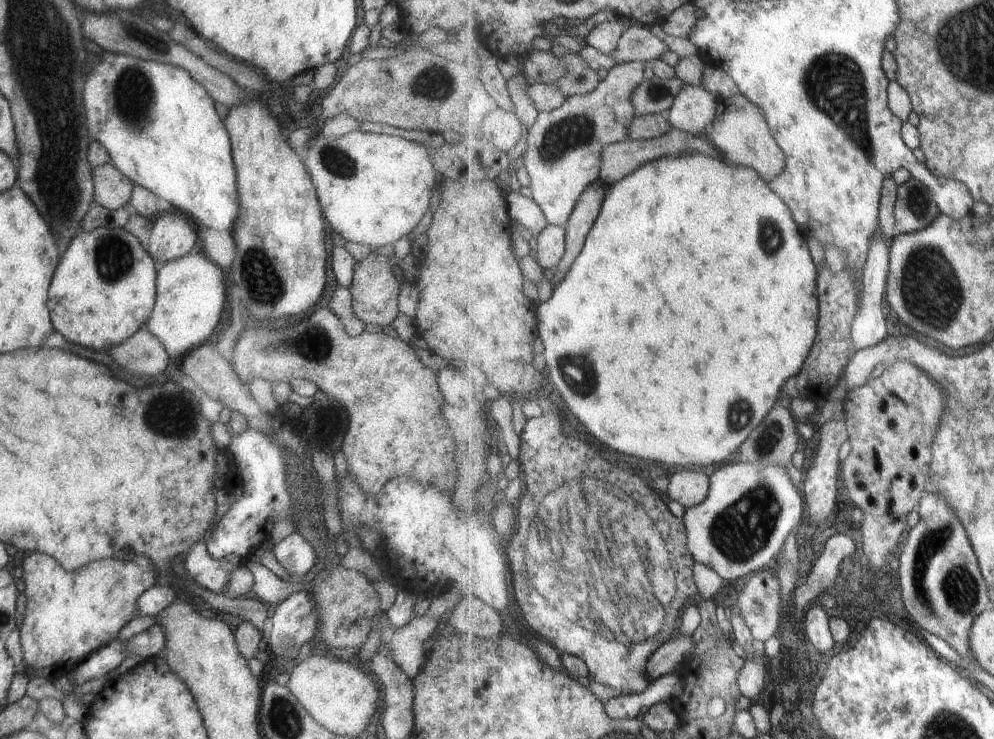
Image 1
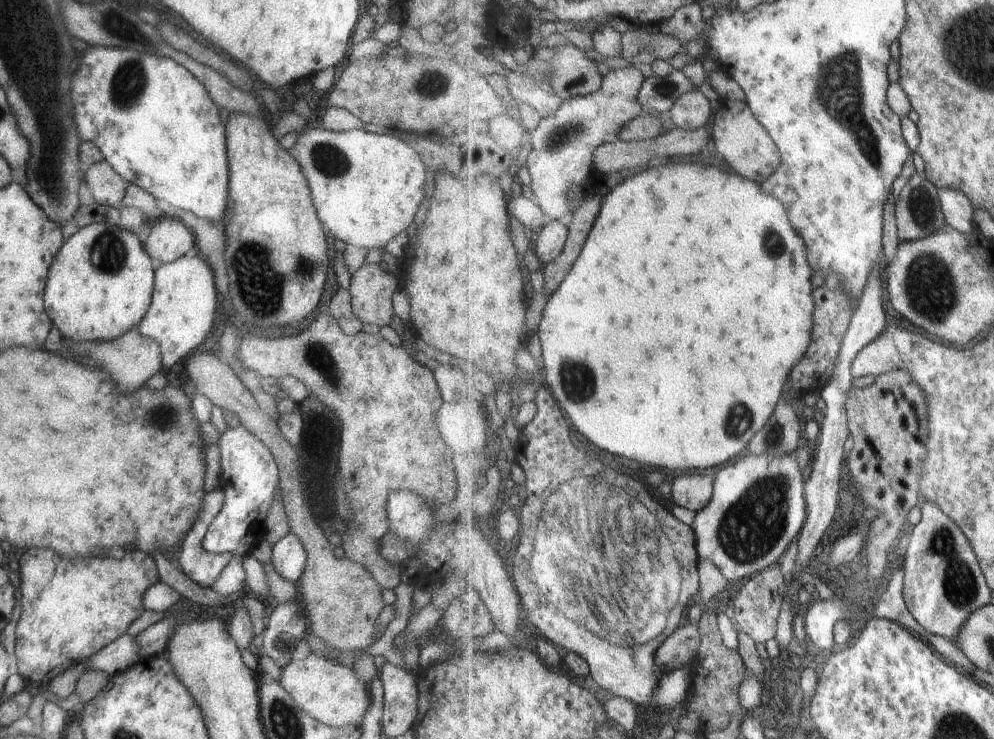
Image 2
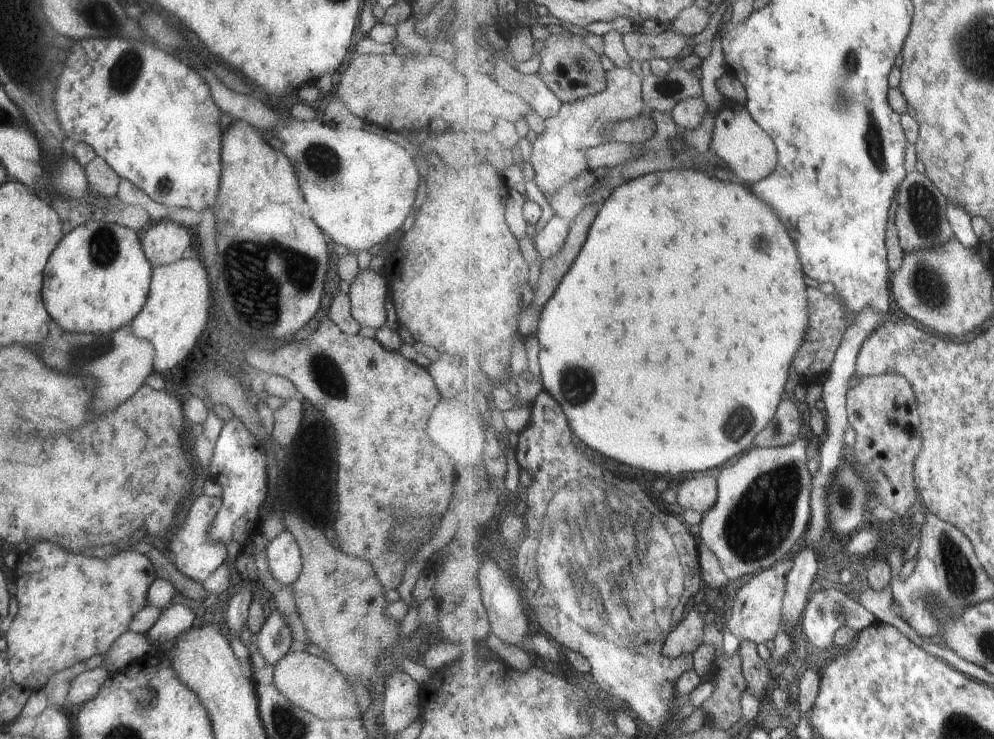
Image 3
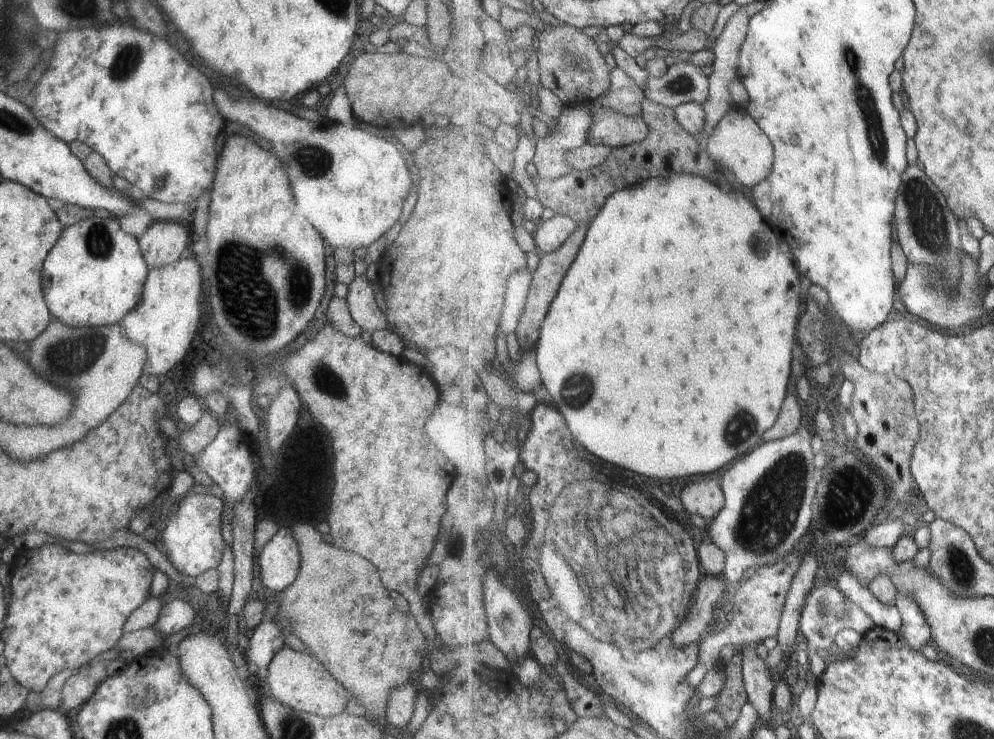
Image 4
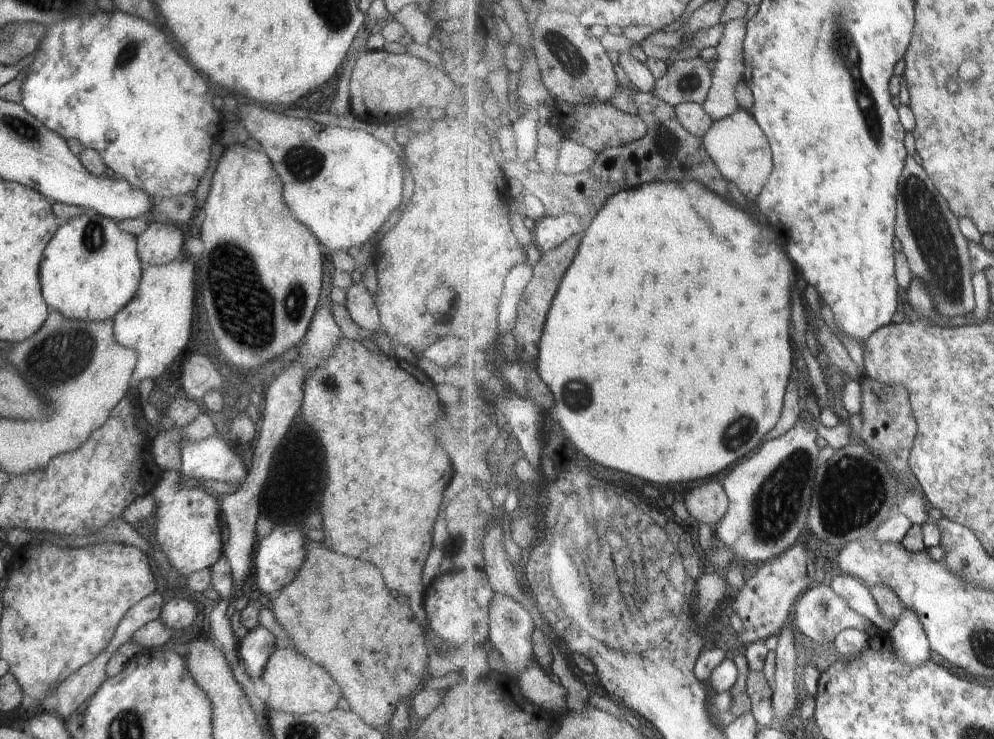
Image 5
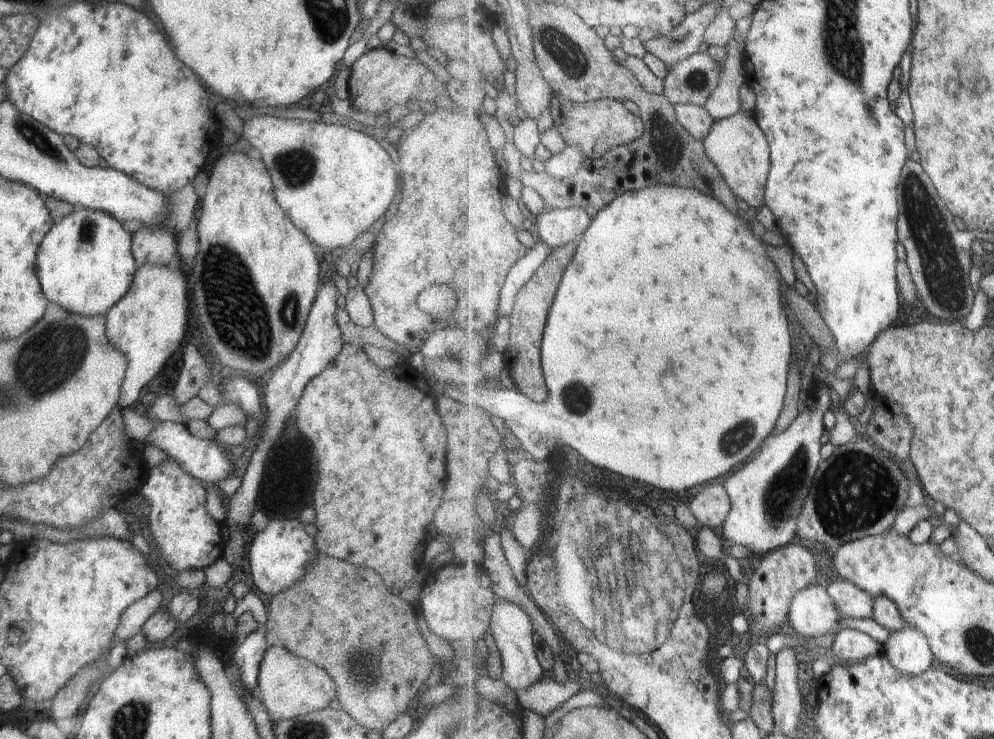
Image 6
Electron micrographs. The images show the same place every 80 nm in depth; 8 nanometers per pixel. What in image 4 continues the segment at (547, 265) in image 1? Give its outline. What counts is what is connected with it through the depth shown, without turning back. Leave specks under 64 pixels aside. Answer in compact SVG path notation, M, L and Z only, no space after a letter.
M554 215L533 233L540 253L552 253L561 248L575 232L578 222L563 215Z

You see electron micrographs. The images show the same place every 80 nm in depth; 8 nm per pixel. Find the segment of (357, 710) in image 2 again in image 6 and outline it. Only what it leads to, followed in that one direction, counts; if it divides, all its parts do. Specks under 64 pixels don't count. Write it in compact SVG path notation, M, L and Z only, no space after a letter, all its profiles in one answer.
M278 644L268 646L263 653L259 663L256 686L261 691L261 703L271 722L325 709L329 702L336 698L334 680L327 676L327 672L316 664L311 664L309 659L295 656Z

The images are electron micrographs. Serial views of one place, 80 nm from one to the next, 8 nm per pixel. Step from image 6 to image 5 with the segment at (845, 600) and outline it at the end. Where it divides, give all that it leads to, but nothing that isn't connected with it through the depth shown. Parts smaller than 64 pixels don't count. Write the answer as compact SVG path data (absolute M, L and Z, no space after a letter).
M837 572L831 583L833 590L844 598L850 607L853 607L863 617L867 617L879 631L891 632L896 622L890 619L879 608L870 588L856 576L845 572Z

